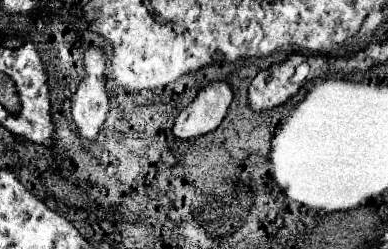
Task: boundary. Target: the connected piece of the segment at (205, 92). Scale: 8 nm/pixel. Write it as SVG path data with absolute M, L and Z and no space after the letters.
M215 81L205 85L197 93L193 103L179 113L173 127L175 139L189 139L211 133L215 127L221 125L231 101L233 89L229 83Z

